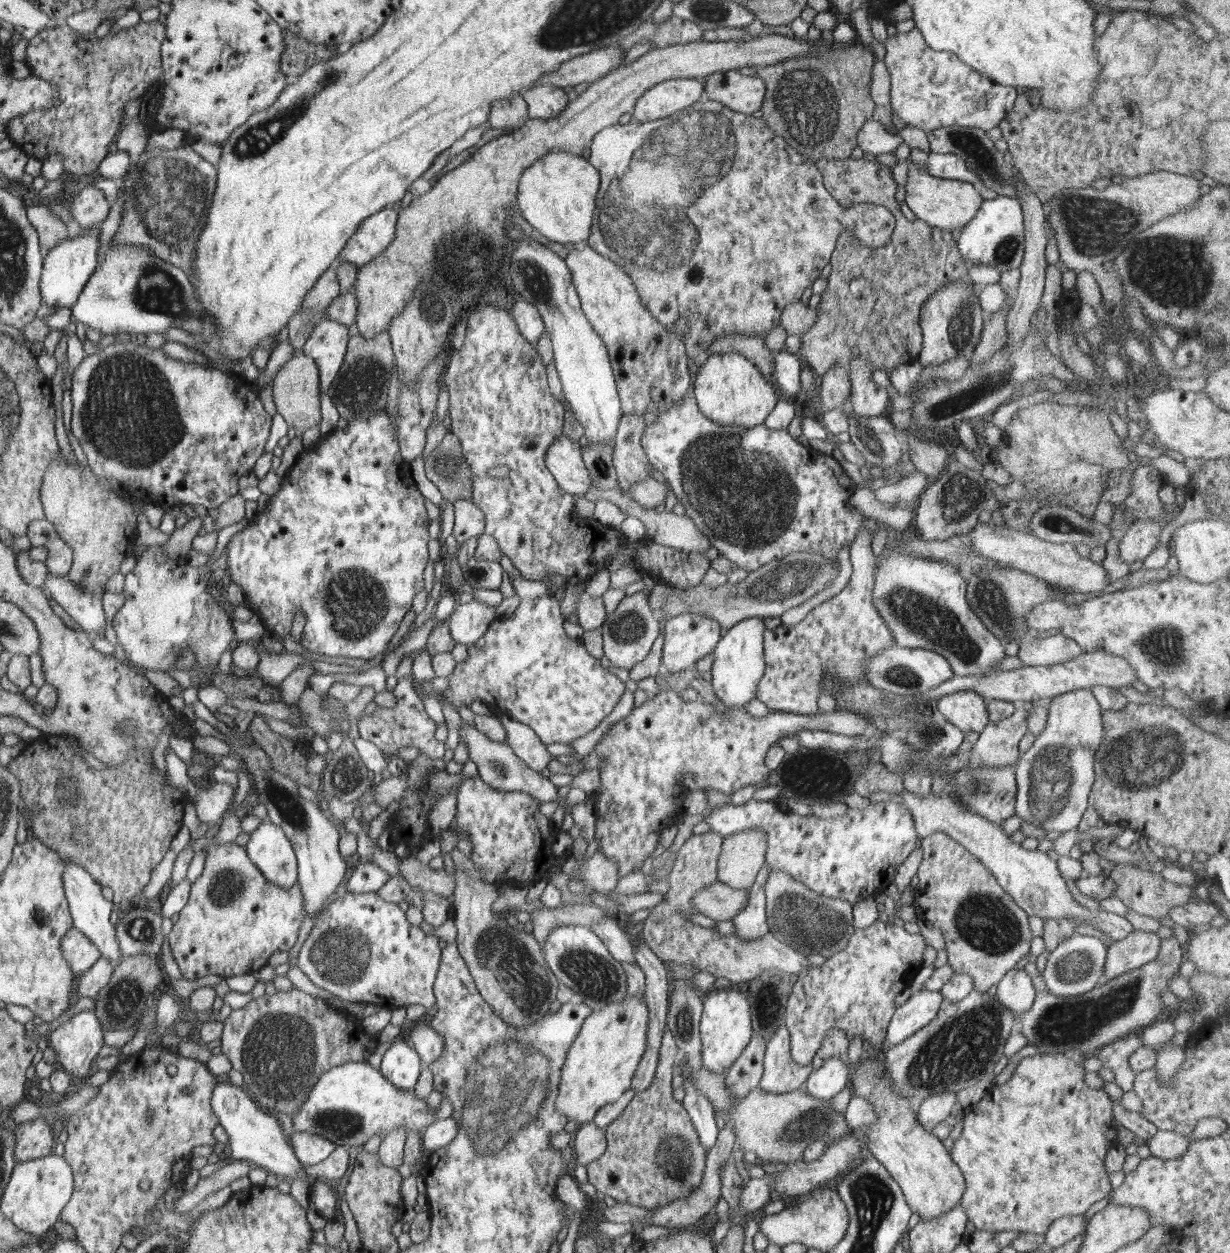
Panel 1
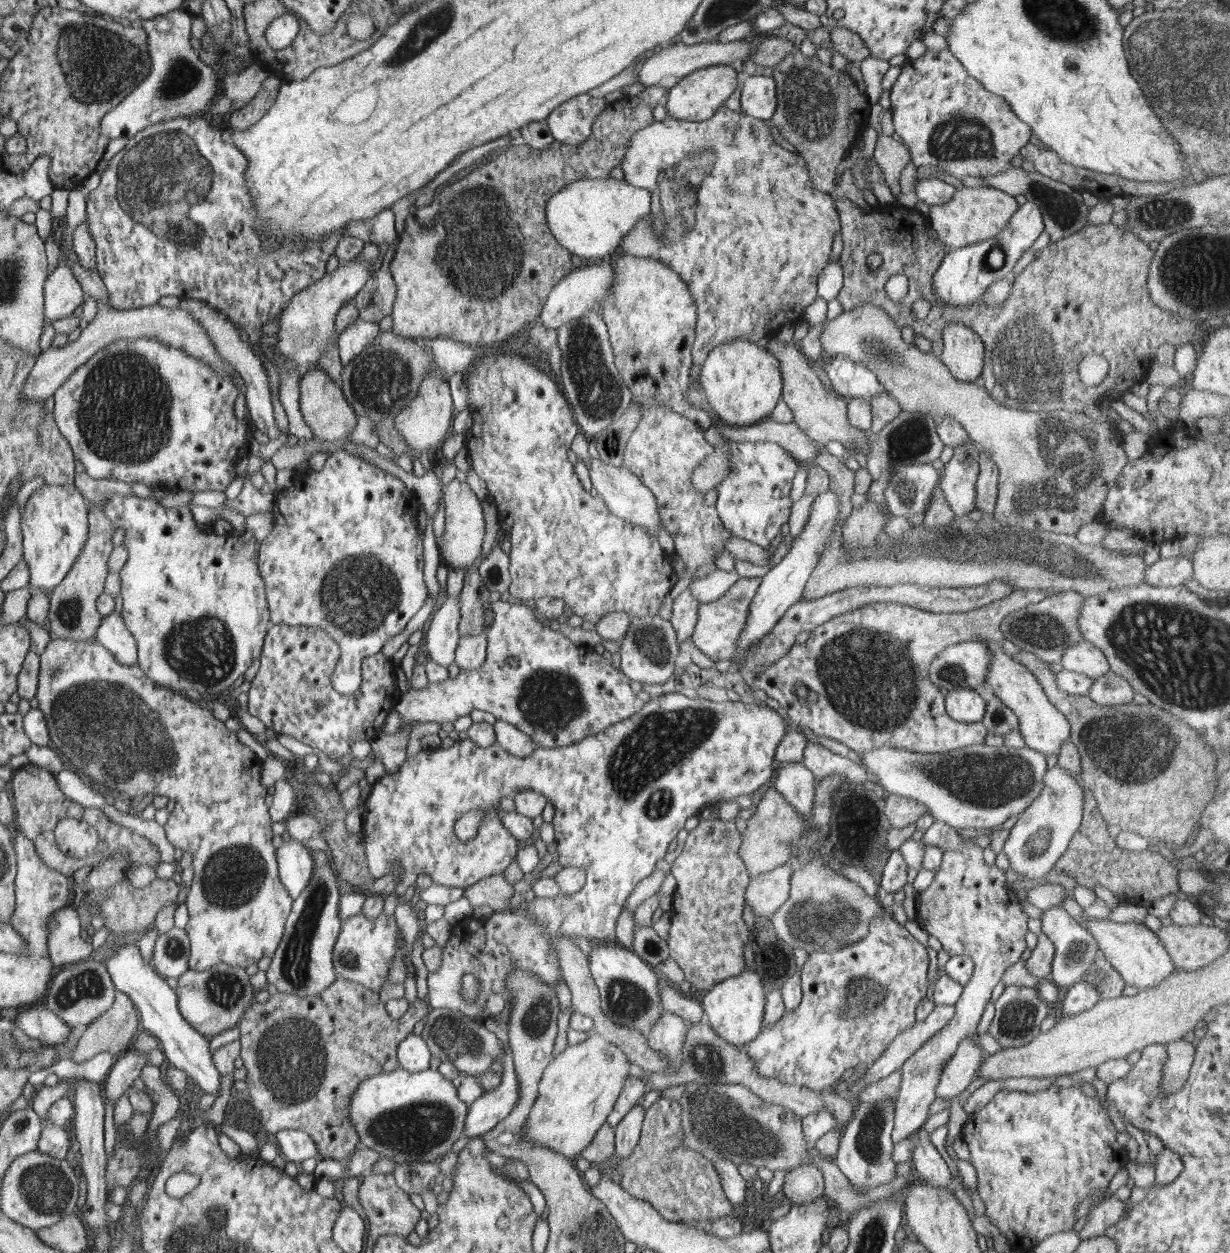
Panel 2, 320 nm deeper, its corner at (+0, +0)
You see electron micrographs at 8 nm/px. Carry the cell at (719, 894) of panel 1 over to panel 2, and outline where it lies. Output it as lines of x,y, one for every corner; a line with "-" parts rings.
786,863
770,872
750,878
744,898
756,916
770,918
788,900
793,871
794,865

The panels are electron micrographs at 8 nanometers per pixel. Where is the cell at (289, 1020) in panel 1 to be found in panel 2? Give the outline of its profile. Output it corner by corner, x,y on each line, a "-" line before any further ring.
342,976
313,997
278,992
264,1003
254,1002
237,1024
241,1034
240,1056
244,1061
241,1076
268,1134
285,1129
306,1131
318,1144
320,1158
348,1159
360,1148
360,1137
350,1122
352,1095
365,1078
398,1068
399,1044
428,1013
428,1004
416,997
406,1013
399,1019
392,1018
377,992

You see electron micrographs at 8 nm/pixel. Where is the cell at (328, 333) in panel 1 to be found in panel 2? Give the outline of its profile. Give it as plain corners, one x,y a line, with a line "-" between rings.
364,319
355,320
344,332
338,334
339,357
343,366
354,360
374,342
380,326

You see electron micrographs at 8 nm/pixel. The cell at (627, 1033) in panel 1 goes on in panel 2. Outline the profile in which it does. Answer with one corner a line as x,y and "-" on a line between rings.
596,1032
576,1045
567,1046
553,1057
542,1073
538,1098
532,1105
524,1137
534,1145
552,1149
574,1161
594,1139
596,1132
607,1123
630,1076
627,1054

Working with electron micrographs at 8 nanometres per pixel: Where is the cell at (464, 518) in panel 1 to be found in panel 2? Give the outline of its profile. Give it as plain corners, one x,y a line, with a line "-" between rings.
453,479
445,486
445,530
439,548
440,559
447,567
467,567
481,556
484,538
484,513
482,504
465,480

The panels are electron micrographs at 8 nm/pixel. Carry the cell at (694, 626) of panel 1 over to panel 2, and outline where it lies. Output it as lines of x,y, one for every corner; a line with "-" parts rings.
761,577
742,578
734,583
734,586
721,596
715,602
701,604
698,608
698,619
696,627
692,632
693,644
710,660
714,661
731,661
734,651
736,651
736,643
738,637
746,627
746,619
748,619
748,608
752,605
752,599
757,593
760,586

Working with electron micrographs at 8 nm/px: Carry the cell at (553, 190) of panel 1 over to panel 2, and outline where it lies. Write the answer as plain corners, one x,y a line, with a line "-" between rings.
580,178
552,195
545,206
547,225
557,241
586,262
616,256
622,239
651,214
651,192
614,178

